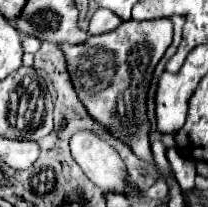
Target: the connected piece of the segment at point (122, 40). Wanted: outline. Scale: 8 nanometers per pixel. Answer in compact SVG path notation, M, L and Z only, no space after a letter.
M167 18L157 20L127 20L117 30L89 36L83 44L61 44L63 56L67 60L67 70L71 82L75 84L75 92L89 116L99 120L111 136L123 140L123 144L131 146L135 156L141 160L151 160L151 122L147 118L147 92L153 80L153 70L159 60L165 56L173 38L173 24Z

